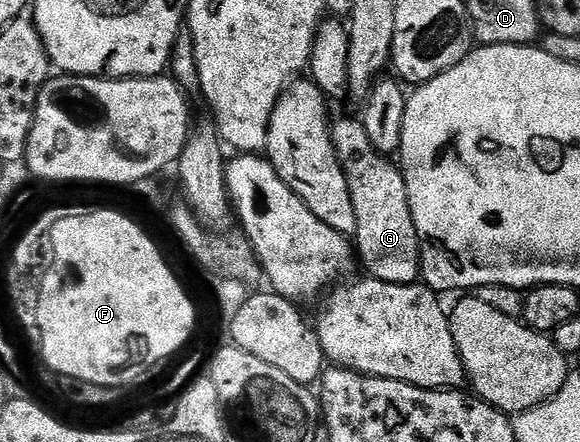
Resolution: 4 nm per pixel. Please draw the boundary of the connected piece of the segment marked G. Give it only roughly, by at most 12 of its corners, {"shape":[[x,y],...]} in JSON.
{"shape":[[359,119],[330,129],[354,252],[371,279],[421,279],[404,173]]}

